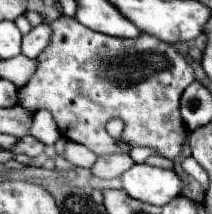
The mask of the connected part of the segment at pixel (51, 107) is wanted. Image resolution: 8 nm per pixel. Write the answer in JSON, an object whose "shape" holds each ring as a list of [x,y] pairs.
{"shape":[[[59,17],[51,23],[51,41],[39,55],[39,67],[31,81],[19,89],[19,105],[29,111],[51,111],[61,135],[69,141],[89,147],[97,155],[121,153],[105,125],[109,119],[119,117],[125,123],[121,139],[131,147],[153,147],[159,155],[173,159],[181,153],[185,137],[185,123],[179,115],[179,97],[189,83],[195,81],[193,65],[171,43],[159,41],[149,33],[141,33],[135,39],[109,37],[95,33],[79,25],[71,17]]]}

